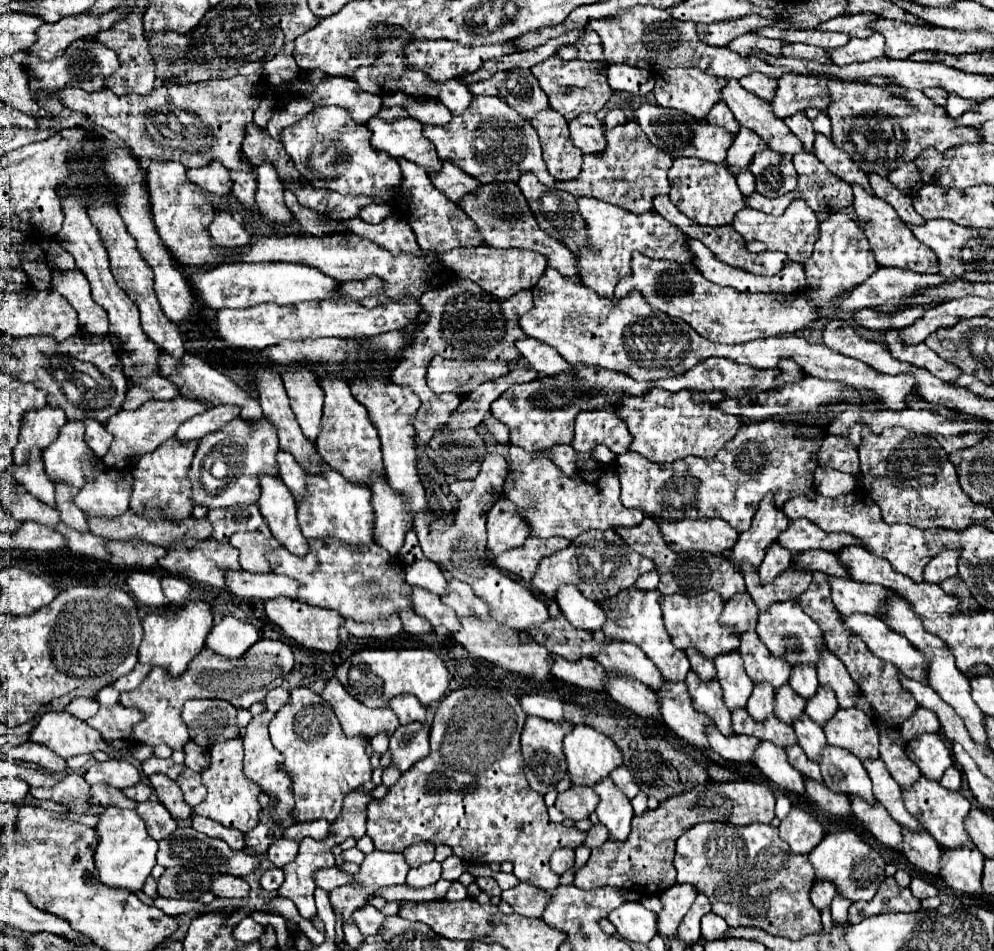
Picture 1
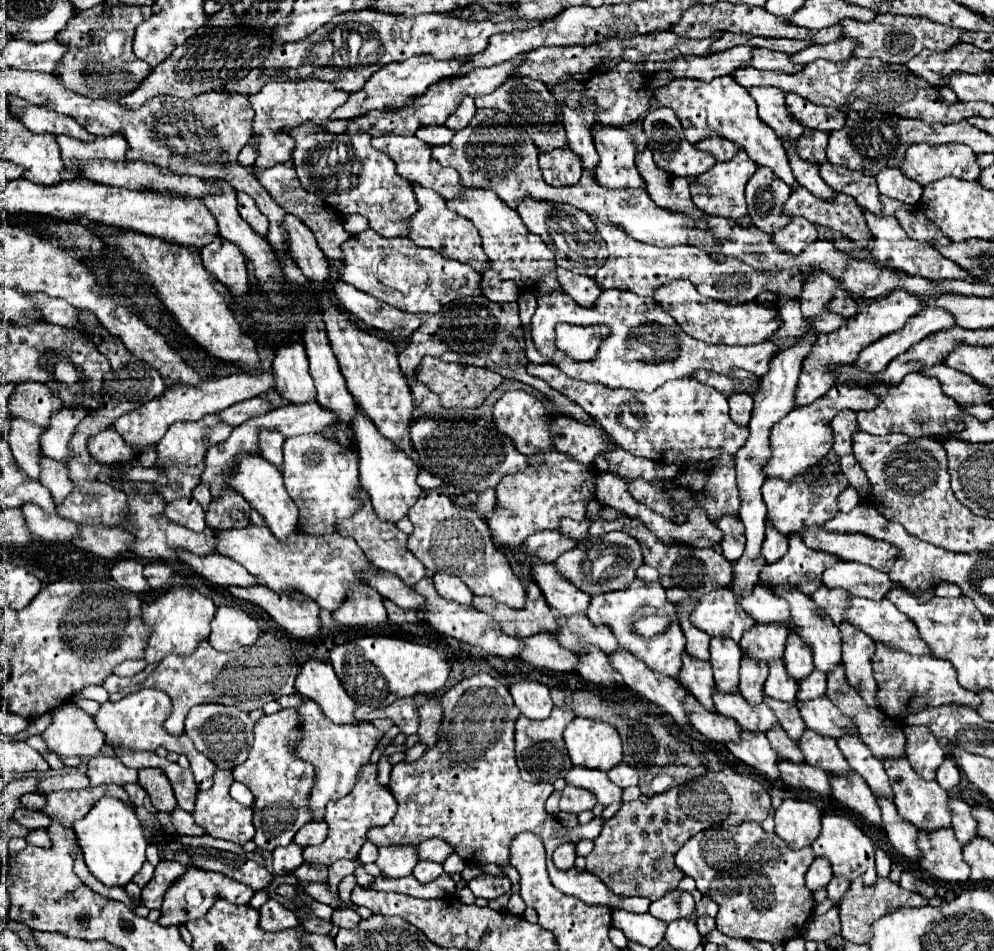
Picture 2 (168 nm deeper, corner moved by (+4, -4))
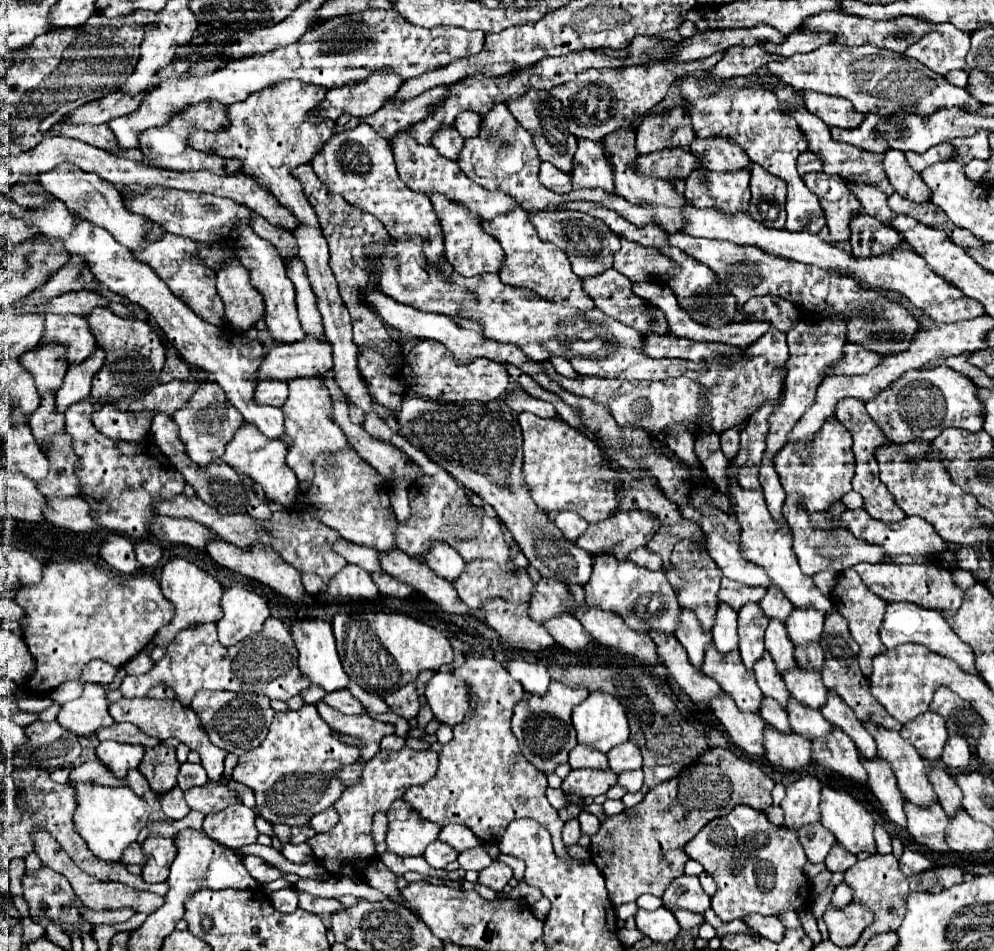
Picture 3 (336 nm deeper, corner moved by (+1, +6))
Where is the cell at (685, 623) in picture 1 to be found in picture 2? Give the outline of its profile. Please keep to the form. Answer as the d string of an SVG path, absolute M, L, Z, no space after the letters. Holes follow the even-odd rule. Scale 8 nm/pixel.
M716 588L702 596L690 620L708 636L728 636L734 642L740 642L742 634L754 624L752 616L736 608L736 598L730 588Z

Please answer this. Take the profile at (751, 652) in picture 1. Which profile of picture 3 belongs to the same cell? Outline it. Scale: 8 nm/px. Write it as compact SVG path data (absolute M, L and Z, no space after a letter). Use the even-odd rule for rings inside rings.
M771 586L771 590L767 590L759 606L769 620L779 620L779 622L785 622L793 612L793 606L787 602L785 594L777 586Z

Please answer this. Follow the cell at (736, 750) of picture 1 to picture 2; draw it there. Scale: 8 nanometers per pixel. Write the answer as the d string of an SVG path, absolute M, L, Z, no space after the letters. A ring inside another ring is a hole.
M688 696L686 704L688 704L688 712L692 712L690 724L708 740L720 742L720 744L740 740L740 732L738 732L740 726L736 724L736 720L728 720L726 716L720 716L718 712L708 712L706 708L700 708L700 704L692 700L692 696Z

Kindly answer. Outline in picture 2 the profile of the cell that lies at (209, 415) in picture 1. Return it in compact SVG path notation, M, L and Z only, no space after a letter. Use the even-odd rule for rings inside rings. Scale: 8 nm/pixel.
M250 398L250 400L244 400L244 402L238 402L234 404L232 408L226 408L222 410L218 416L228 422L230 426L236 426L236 424L242 424L244 420L250 420L252 416L262 416L264 412L270 412L274 406L268 398Z

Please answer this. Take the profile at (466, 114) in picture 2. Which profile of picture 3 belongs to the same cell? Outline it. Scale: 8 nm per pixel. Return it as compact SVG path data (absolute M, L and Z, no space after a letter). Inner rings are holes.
M463 110L457 118L455 118L455 128L459 130L459 134L463 138L473 138L479 132L479 114L473 110Z

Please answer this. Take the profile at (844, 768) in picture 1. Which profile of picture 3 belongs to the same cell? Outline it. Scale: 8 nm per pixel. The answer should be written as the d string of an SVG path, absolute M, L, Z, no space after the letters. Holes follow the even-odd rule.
M793 698L789 700L787 714L789 714L789 724L793 732L807 740L823 738L833 732L831 730L833 726L821 716L819 710L807 710L807 706L799 706L797 702L793 702Z

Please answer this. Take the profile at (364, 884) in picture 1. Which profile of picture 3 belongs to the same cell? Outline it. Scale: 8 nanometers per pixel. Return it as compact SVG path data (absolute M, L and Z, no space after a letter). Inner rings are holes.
M395 800L387 812L387 850L397 856L423 856L423 850L437 840L439 826L433 822L419 822L419 814L407 808L403 800Z

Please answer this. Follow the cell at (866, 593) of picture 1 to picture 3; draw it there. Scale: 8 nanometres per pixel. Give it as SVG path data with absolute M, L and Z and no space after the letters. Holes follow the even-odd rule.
M891 602L891 604L887 604L879 636L881 636L881 642L885 644L885 648L897 648L899 644L905 644L905 642L921 644L921 646L933 650L935 654L941 654L941 656L955 660L965 672L975 674L975 656L971 654L971 646L967 646L951 630L951 626L945 622L945 618L937 610L921 608L921 606L911 604L911 602Z

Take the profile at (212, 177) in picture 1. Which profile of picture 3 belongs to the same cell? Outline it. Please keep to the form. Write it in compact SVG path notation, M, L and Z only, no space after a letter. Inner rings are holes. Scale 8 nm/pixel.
M235 222L229 240L237 252L237 256L241 258L241 262L247 266L249 274L251 274L251 284L263 294L263 302L265 302L265 324L269 334L283 344L289 342L301 342L305 338L299 318L297 318L297 306L295 306L295 288L291 286L291 280L285 274L285 264L283 258L279 256L277 248L271 246L271 242L267 242L265 238L259 238L251 226L247 222Z

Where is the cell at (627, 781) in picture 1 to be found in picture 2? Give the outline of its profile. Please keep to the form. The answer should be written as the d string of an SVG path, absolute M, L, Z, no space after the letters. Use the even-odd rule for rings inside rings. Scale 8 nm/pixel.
M624 762L616 764L616 768L612 768L608 772L608 778L620 786L620 788L628 788L628 786L636 786L638 784L638 776L636 776L636 770Z

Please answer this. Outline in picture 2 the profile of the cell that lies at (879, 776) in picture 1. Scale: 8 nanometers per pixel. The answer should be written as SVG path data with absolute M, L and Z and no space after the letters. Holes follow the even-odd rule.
M844 734L838 740L838 748L848 760L850 768L856 770L870 786L874 796L888 796L892 798L892 788L888 782L888 776L884 772L882 760L876 760L868 748L864 748L864 742L856 734Z

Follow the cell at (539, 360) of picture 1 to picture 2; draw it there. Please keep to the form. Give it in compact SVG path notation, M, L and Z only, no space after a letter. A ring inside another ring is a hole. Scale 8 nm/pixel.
M528 364L528 374L542 378L550 388L580 404L614 440L634 456L660 464L698 464L744 446L748 428L740 428L728 414L728 400L712 386L690 378L668 380L654 392L612 390L600 384L572 380L552 364Z

